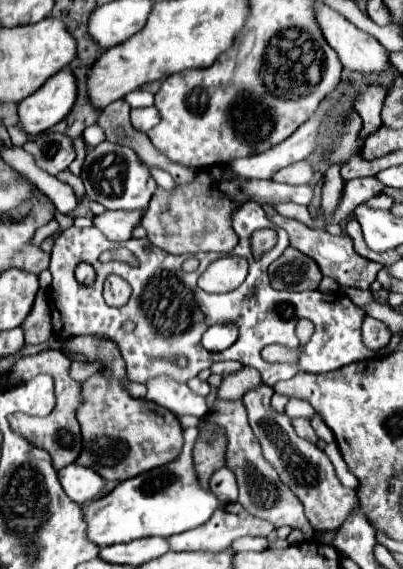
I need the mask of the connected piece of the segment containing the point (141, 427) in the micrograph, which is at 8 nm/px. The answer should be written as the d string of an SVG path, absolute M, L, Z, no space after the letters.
M76 336L76 338L68 338L62 344L62 352L68 356L80 354L86 358L88 364L102 366L96 374L92 374L88 380L82 382L82 404L78 406L76 412L82 430L82 452L76 458L76 464L92 468L104 480L122 482L178 458L184 440L176 416L170 410L146 398L132 398L126 392L124 360L114 340L98 338L98 336Z

